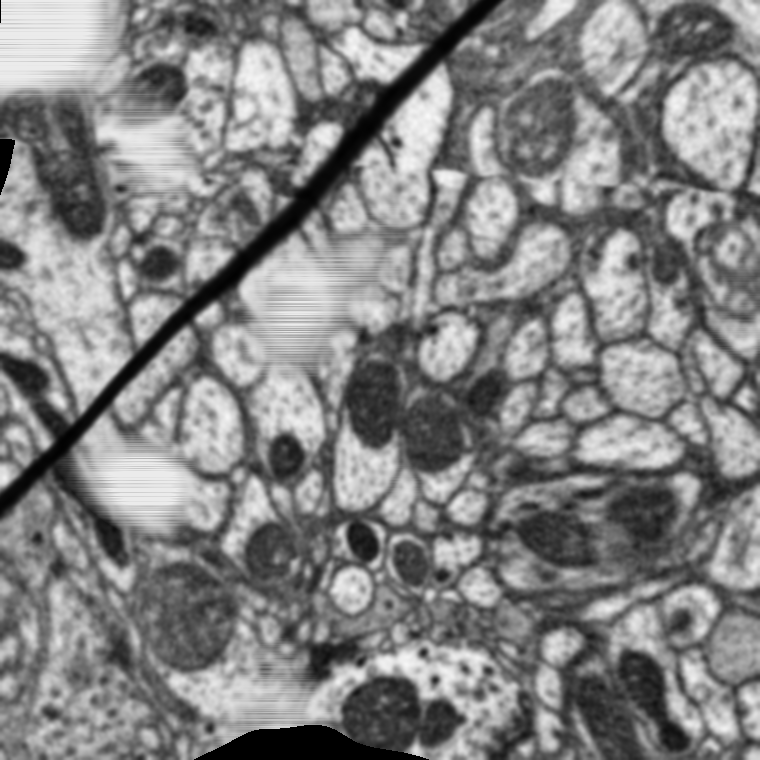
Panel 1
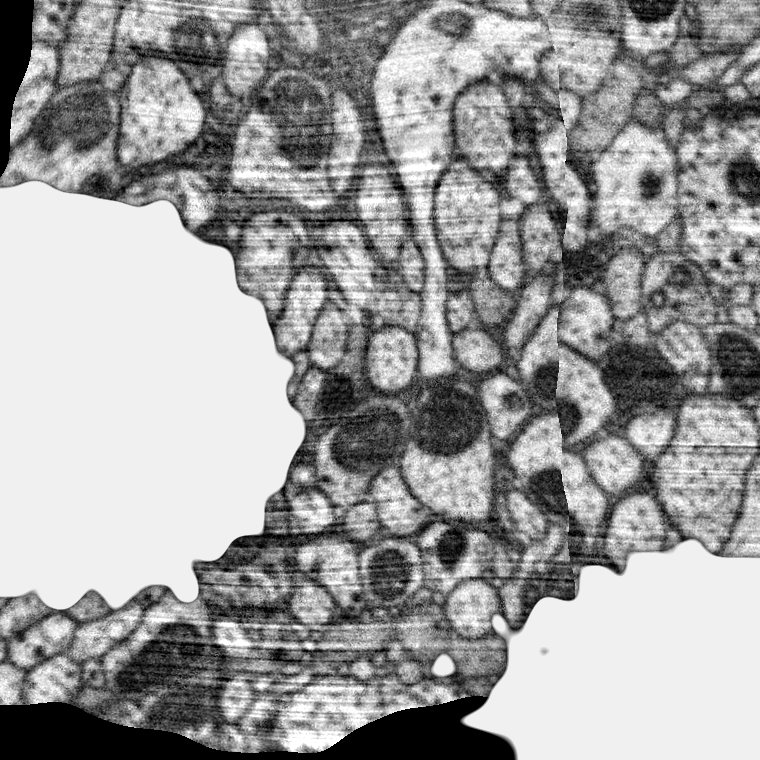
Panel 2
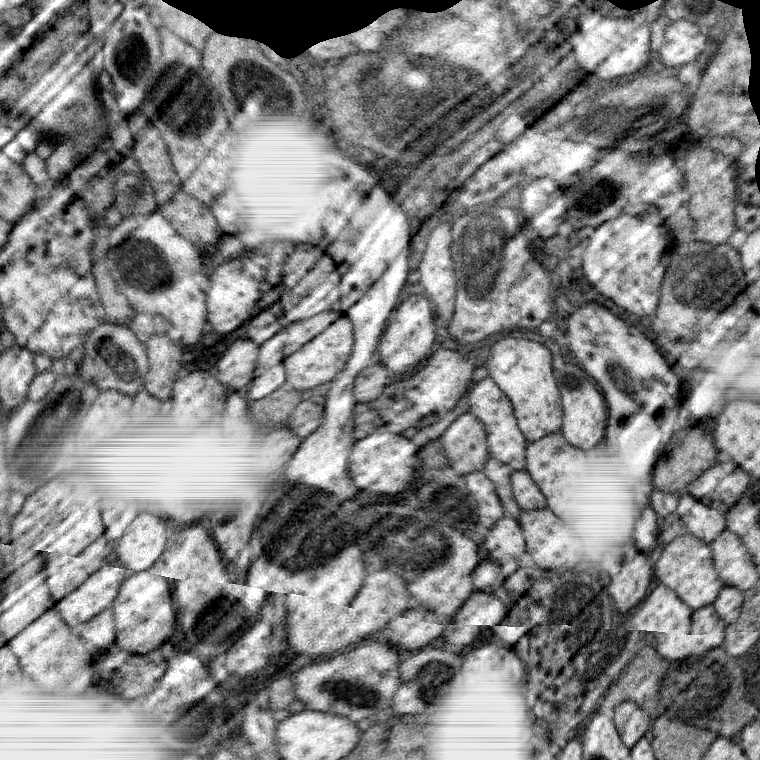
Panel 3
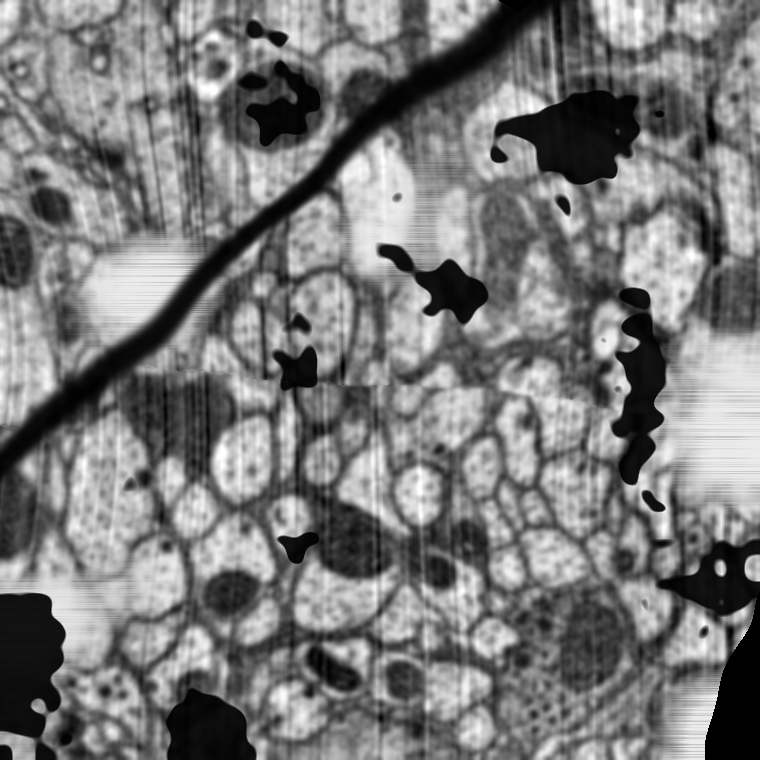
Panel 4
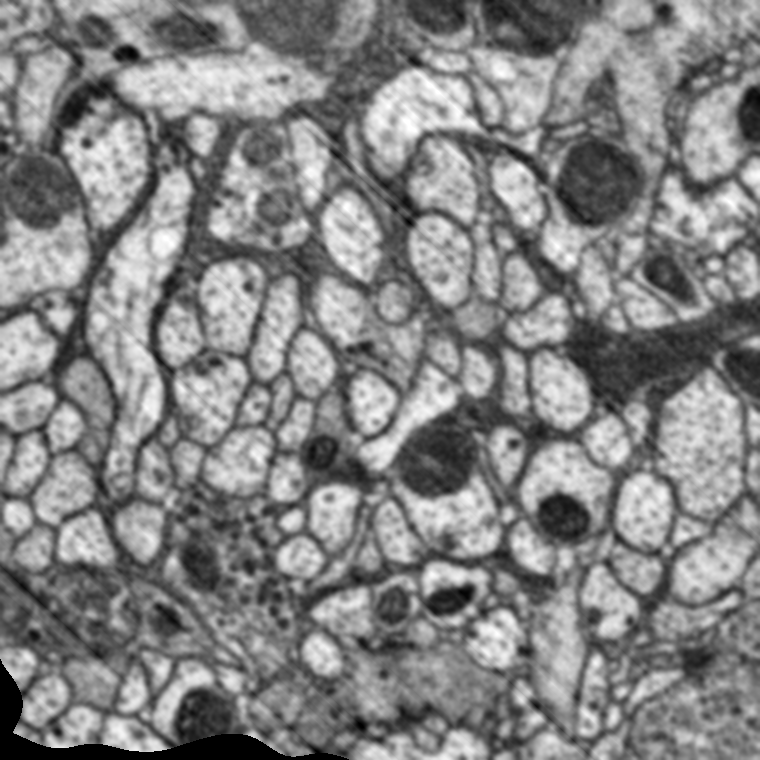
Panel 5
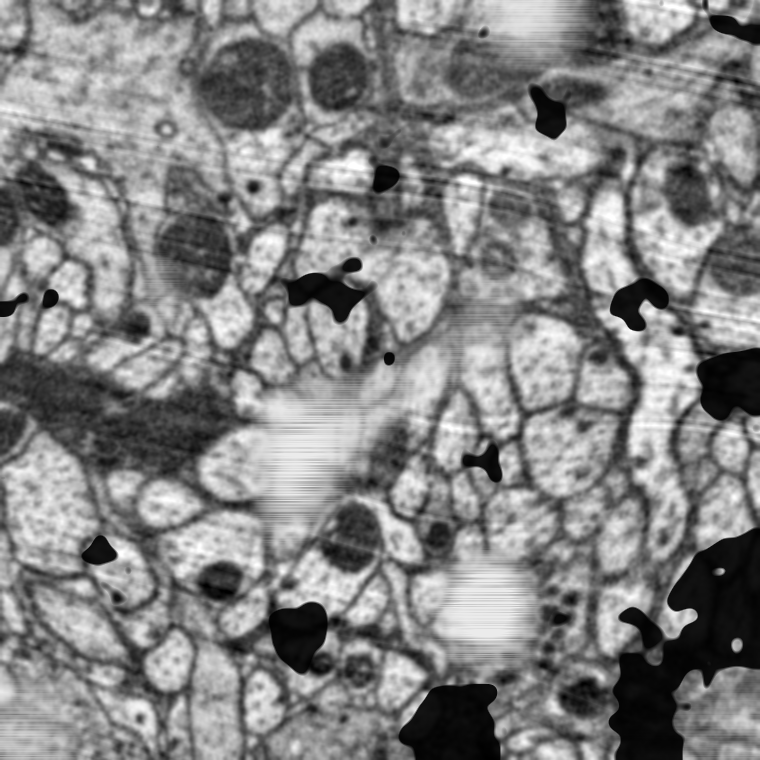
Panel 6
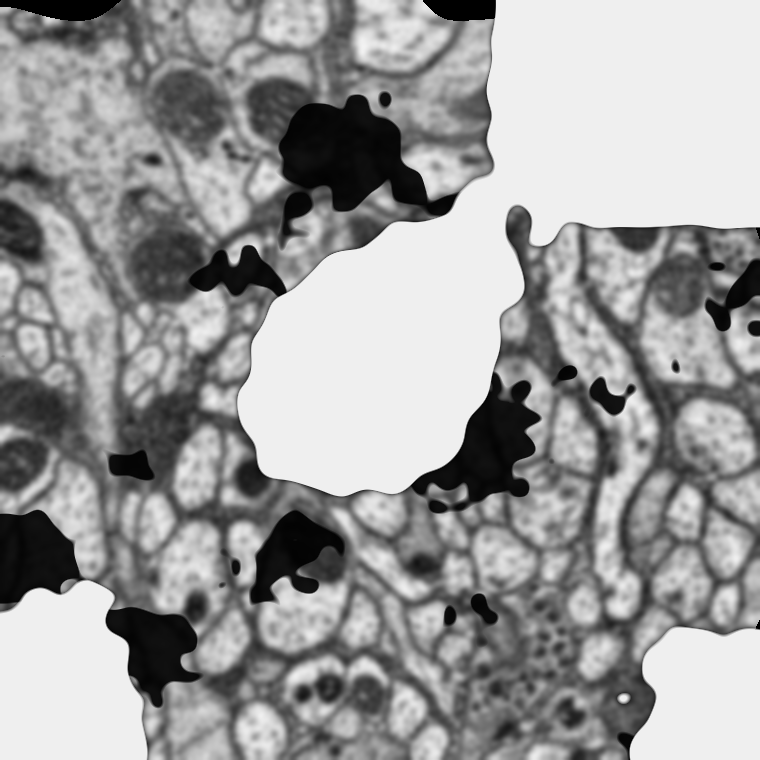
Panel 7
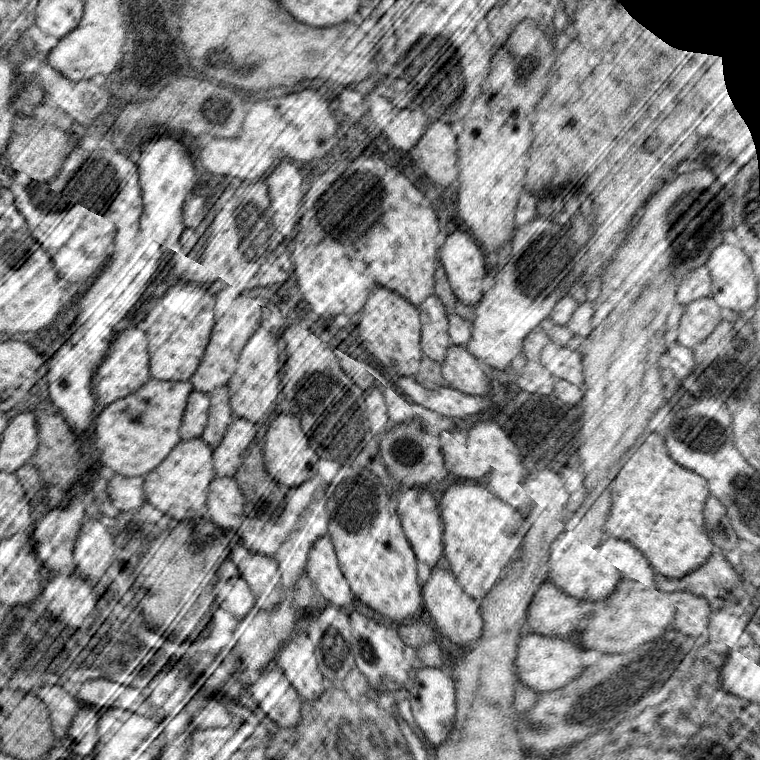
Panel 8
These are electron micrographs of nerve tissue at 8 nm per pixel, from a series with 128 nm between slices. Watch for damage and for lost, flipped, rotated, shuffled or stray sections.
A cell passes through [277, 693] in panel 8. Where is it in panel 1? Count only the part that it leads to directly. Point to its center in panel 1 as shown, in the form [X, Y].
[481, 589]

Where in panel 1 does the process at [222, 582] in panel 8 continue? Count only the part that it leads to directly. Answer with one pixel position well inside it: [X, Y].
[470, 506]

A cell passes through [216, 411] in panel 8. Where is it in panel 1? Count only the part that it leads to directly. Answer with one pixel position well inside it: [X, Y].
[557, 387]

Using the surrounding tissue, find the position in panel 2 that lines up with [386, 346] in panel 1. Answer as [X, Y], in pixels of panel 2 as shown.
[451, 372]

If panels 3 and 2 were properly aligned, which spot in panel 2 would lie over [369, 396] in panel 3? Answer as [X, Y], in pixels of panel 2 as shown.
[410, 289]

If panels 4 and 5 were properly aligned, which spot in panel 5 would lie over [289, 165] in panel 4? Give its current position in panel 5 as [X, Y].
[511, 67]

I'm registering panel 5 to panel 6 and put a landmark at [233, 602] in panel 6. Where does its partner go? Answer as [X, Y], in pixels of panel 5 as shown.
[546, 540]

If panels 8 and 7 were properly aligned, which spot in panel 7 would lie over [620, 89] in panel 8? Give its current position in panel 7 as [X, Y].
[90, 126]

